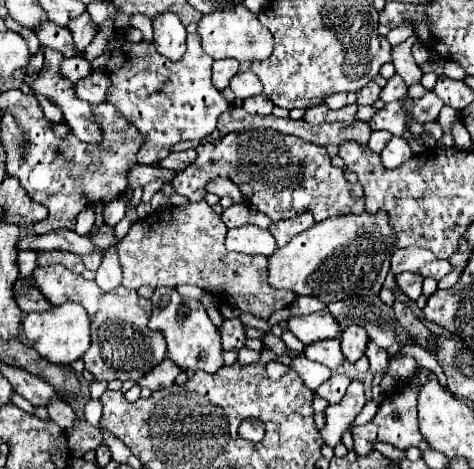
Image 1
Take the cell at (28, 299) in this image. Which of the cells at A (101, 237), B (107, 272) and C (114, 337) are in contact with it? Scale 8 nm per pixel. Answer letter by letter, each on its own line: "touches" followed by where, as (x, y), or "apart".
A: apart
B: apart
C: touches (41, 291)

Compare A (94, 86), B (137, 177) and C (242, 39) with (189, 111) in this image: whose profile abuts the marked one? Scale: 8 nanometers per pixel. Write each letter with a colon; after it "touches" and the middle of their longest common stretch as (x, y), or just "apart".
A: touches (110, 86)
B: touches (146, 164)
C: touches (202, 46)

